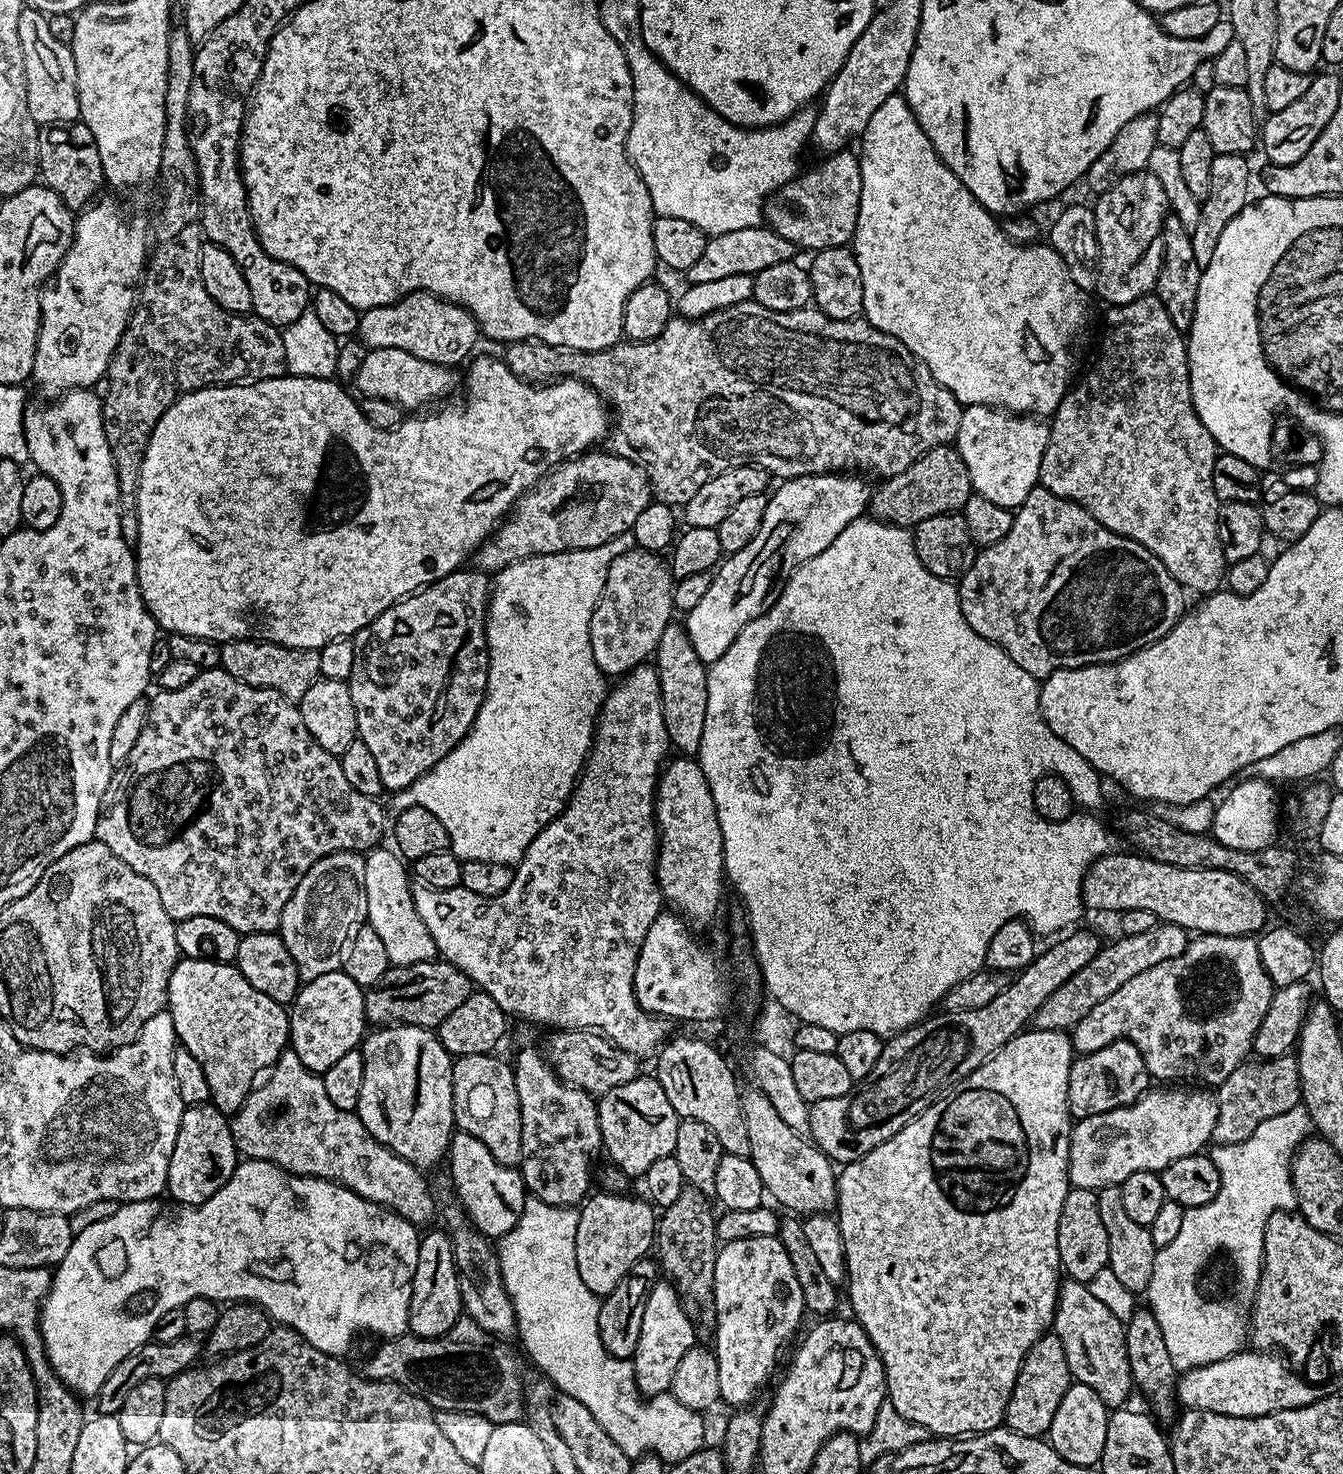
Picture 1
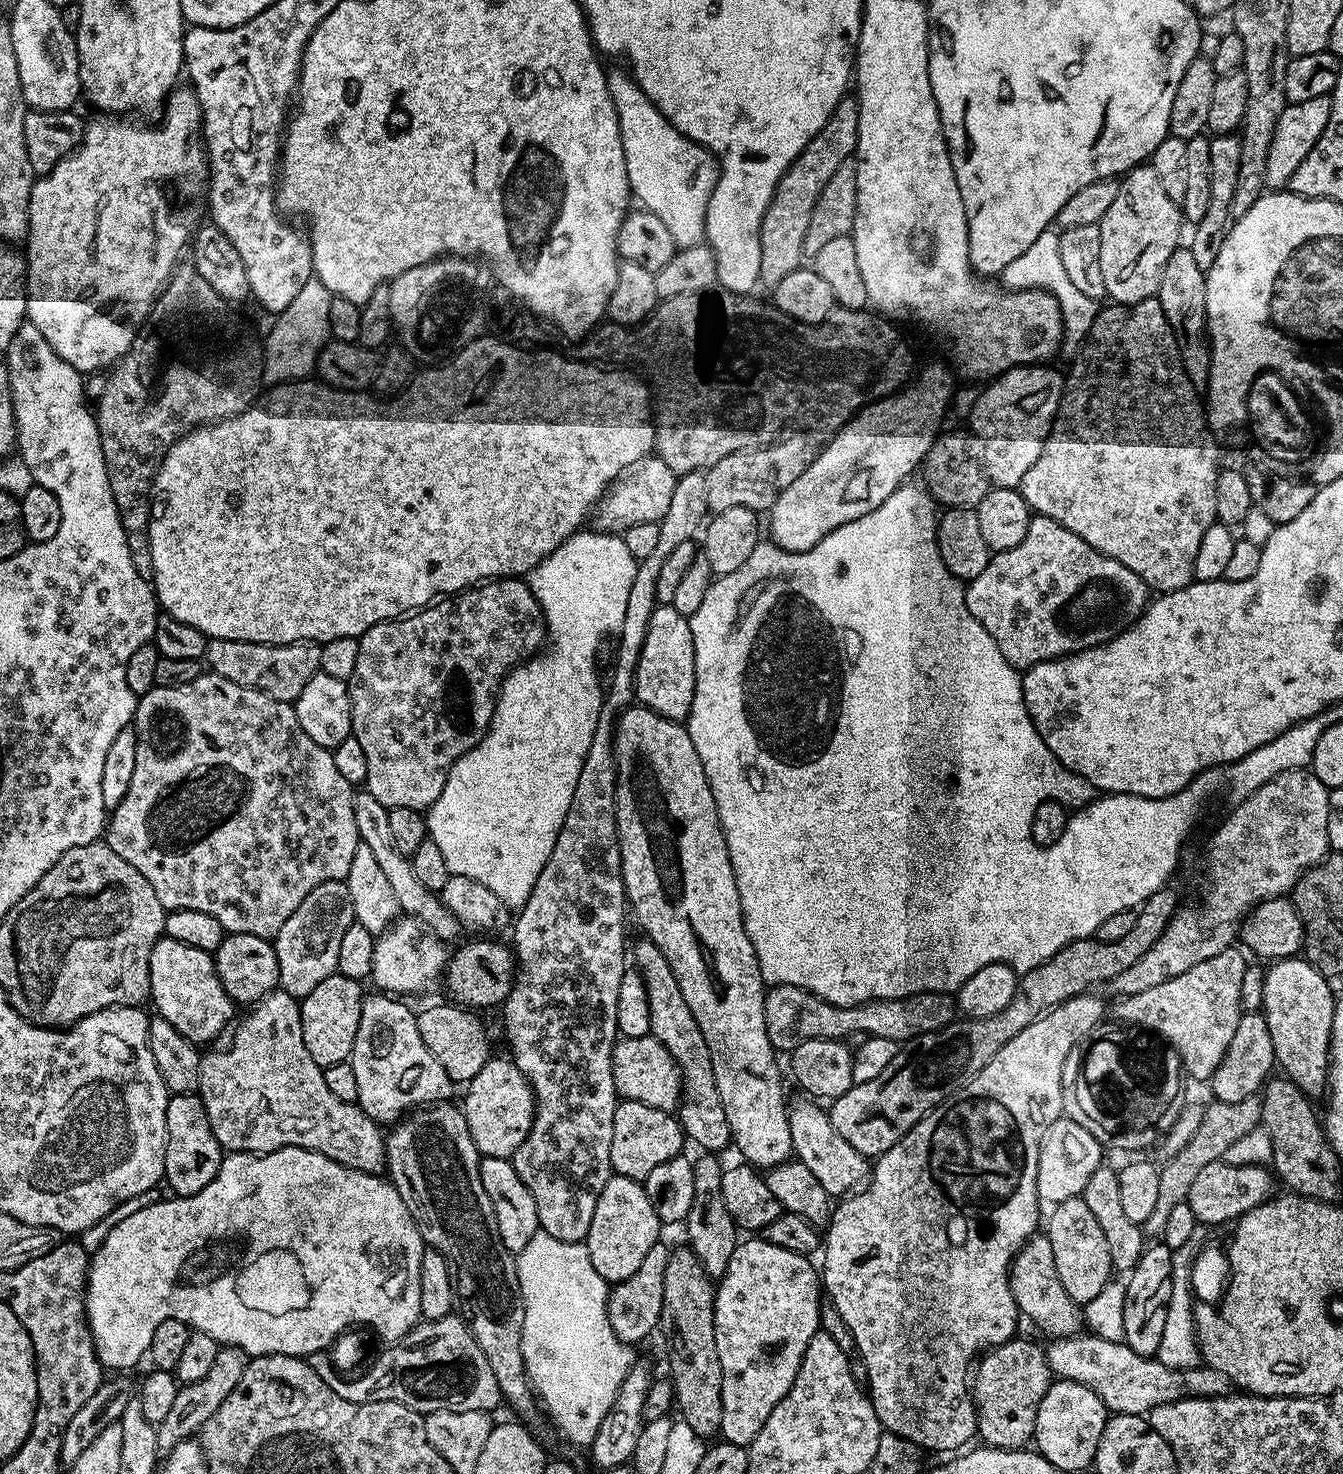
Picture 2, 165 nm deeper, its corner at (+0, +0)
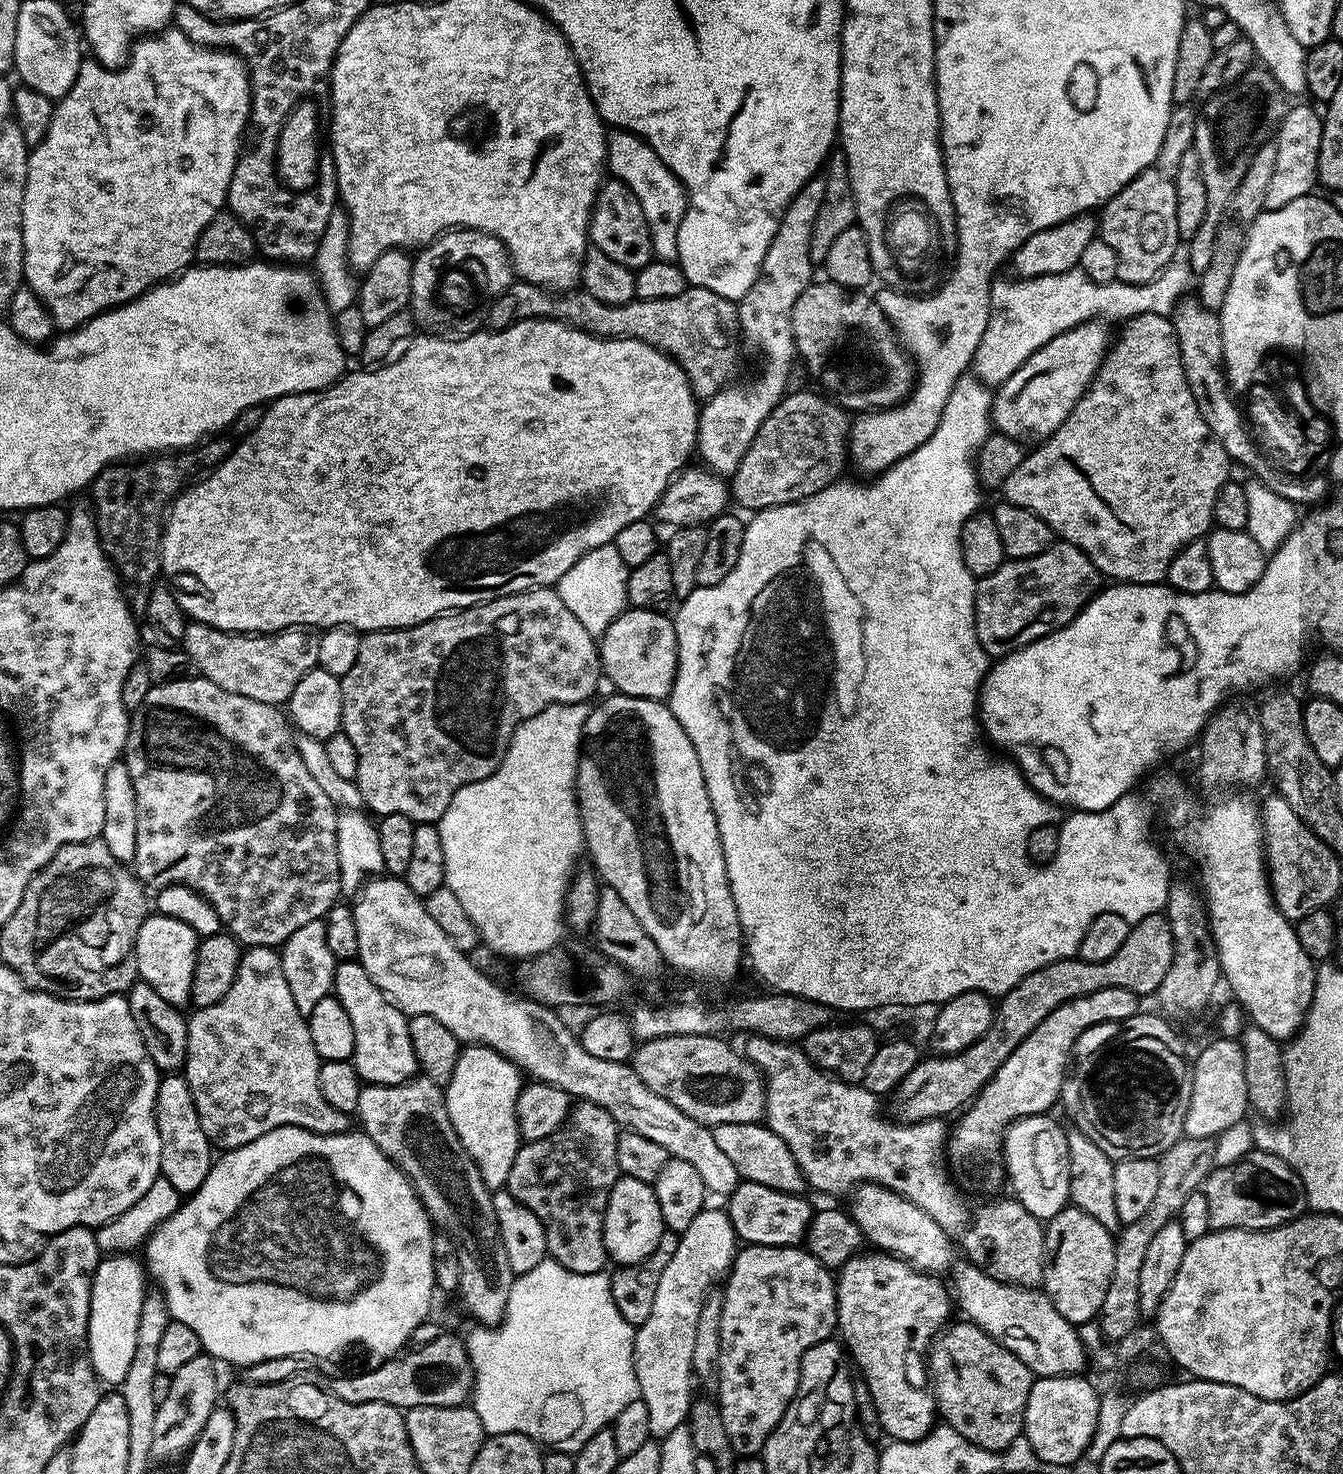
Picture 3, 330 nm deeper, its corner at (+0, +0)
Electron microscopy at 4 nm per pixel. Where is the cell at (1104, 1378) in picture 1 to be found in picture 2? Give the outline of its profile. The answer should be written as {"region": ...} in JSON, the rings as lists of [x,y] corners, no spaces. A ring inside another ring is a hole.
{"region":[[[1037,1234],[1028,1239],[1024,1249],[1012,1259],[1008,1281],[1021,1317],[1037,1324],[1048,1338],[1074,1336],[1085,1327],[1081,1305],[1076,1304],[1074,1298],[1066,1294],[1062,1282],[1058,1282],[1058,1270],[1054,1267],[1054,1246],[1050,1246],[1047,1235]]]}

